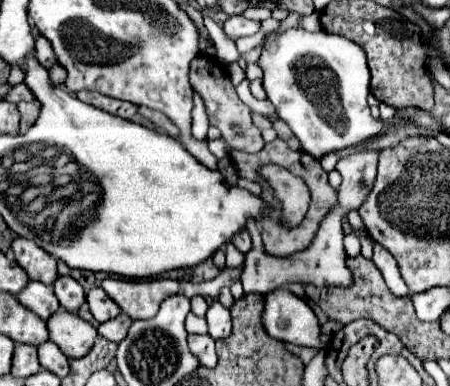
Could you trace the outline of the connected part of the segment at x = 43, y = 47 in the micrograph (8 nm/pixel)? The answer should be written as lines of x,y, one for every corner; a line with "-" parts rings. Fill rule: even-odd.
39,37
39,39
37,39
35,49
37,49
37,61
39,61
39,65
43,65
45,69
51,69
51,67
57,63
55,53
53,53
53,49
51,49
51,43
49,43
45,37

